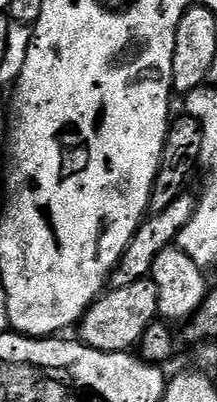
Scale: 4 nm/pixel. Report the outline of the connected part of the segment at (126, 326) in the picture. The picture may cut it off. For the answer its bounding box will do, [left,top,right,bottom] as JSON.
[80,277,159,352]

